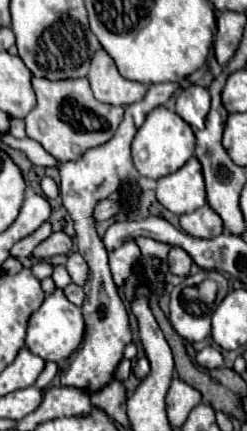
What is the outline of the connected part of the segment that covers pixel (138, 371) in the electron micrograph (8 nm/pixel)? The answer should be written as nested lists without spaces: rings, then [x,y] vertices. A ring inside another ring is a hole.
[[[146,357],[136,359],[136,361],[132,363],[132,373],[134,373],[138,379],[144,379],[144,377],[150,373],[150,363],[148,363],[148,359],[146,359]]]

